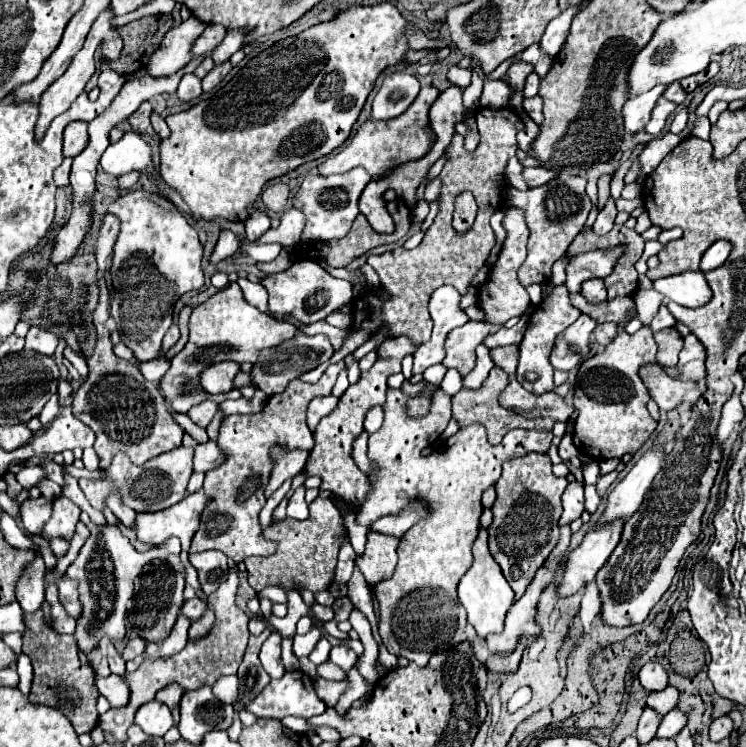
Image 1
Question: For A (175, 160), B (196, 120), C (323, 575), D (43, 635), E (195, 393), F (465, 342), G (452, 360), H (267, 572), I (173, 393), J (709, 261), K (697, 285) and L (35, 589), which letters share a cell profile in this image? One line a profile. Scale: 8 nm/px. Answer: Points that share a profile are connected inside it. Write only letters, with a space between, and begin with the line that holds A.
A B
C H
D
E I
F G
J
K
L

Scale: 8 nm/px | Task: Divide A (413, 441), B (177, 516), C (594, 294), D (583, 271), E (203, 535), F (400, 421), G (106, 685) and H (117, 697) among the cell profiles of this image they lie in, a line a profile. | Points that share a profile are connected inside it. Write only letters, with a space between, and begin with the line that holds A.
A F
B
C
D
E
G H

